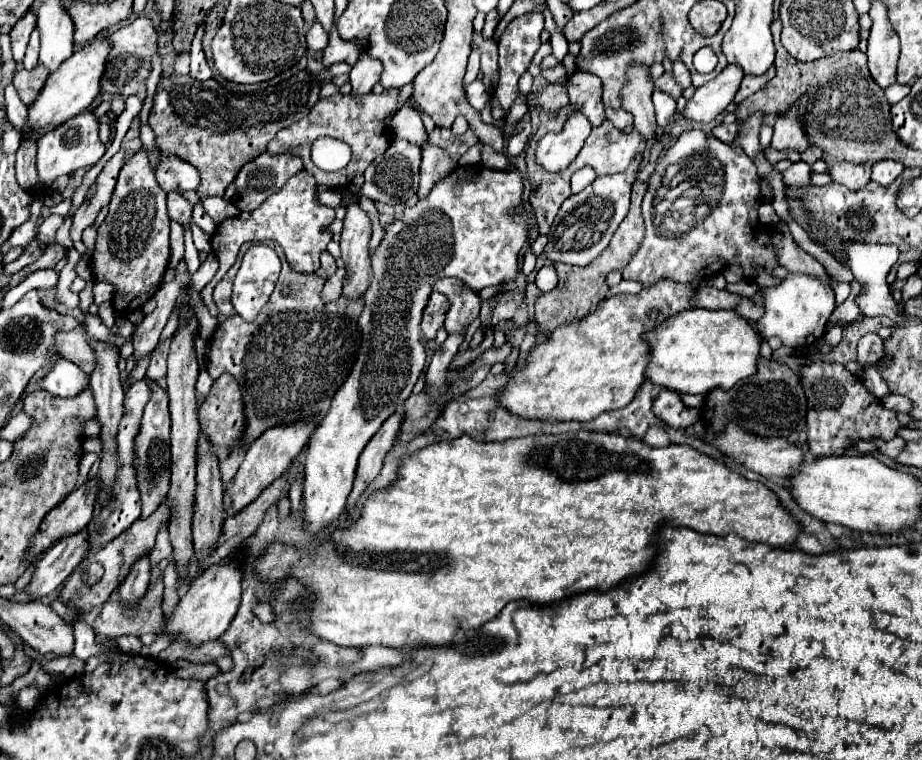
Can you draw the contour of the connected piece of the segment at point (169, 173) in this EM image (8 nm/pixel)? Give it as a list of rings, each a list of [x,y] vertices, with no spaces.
[[[160,157],[160,169],[156,171],[156,179],[166,193],[196,189],[200,183],[200,175],[192,165],[180,161],[178,157]]]

